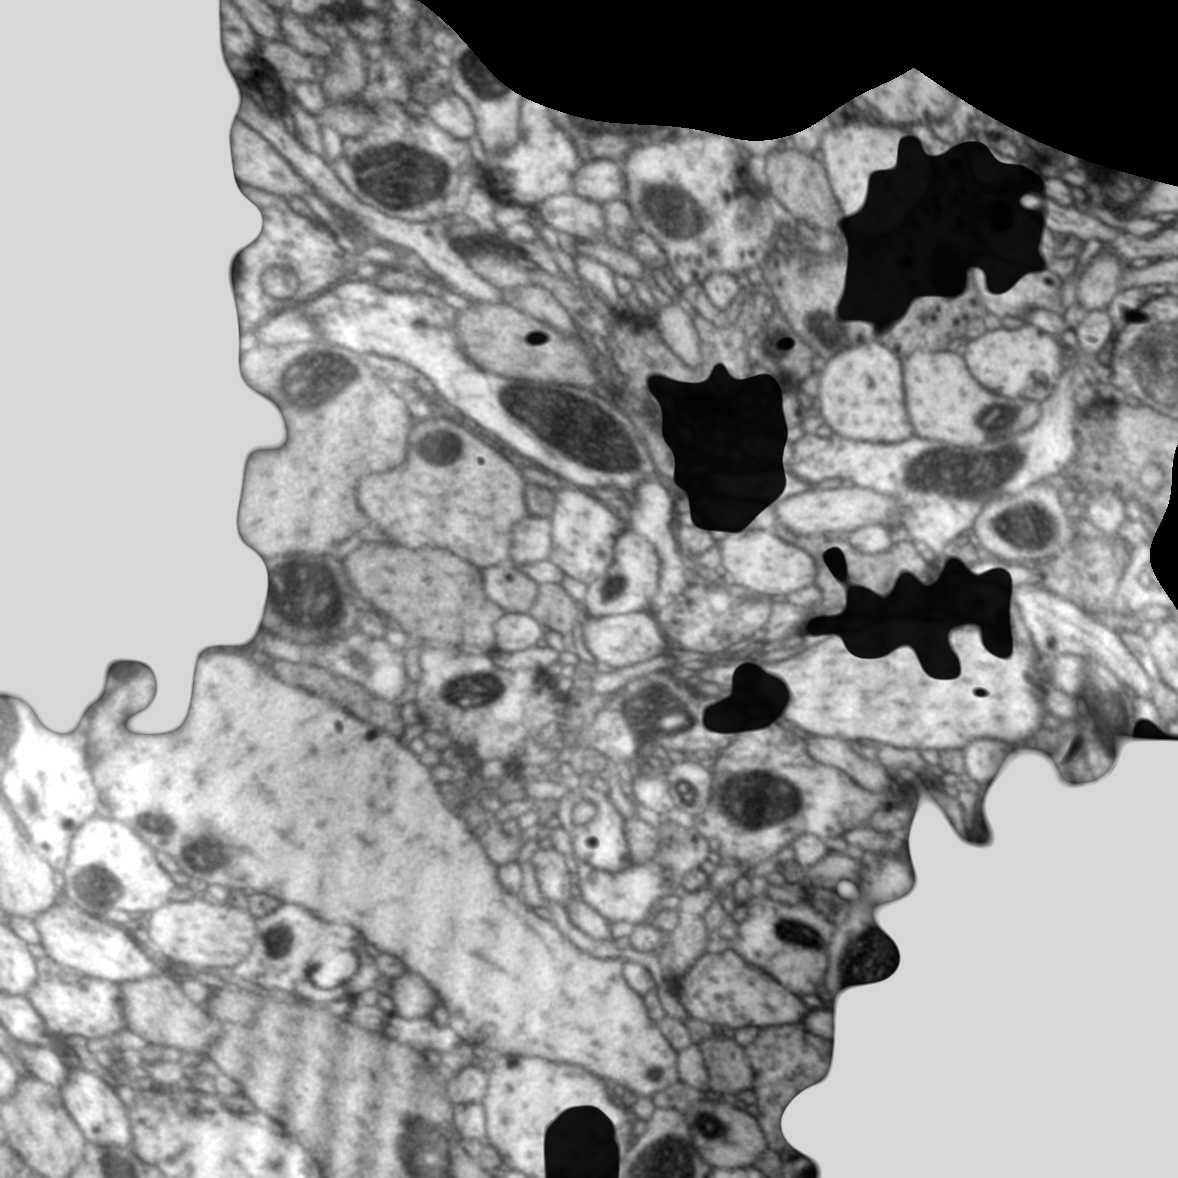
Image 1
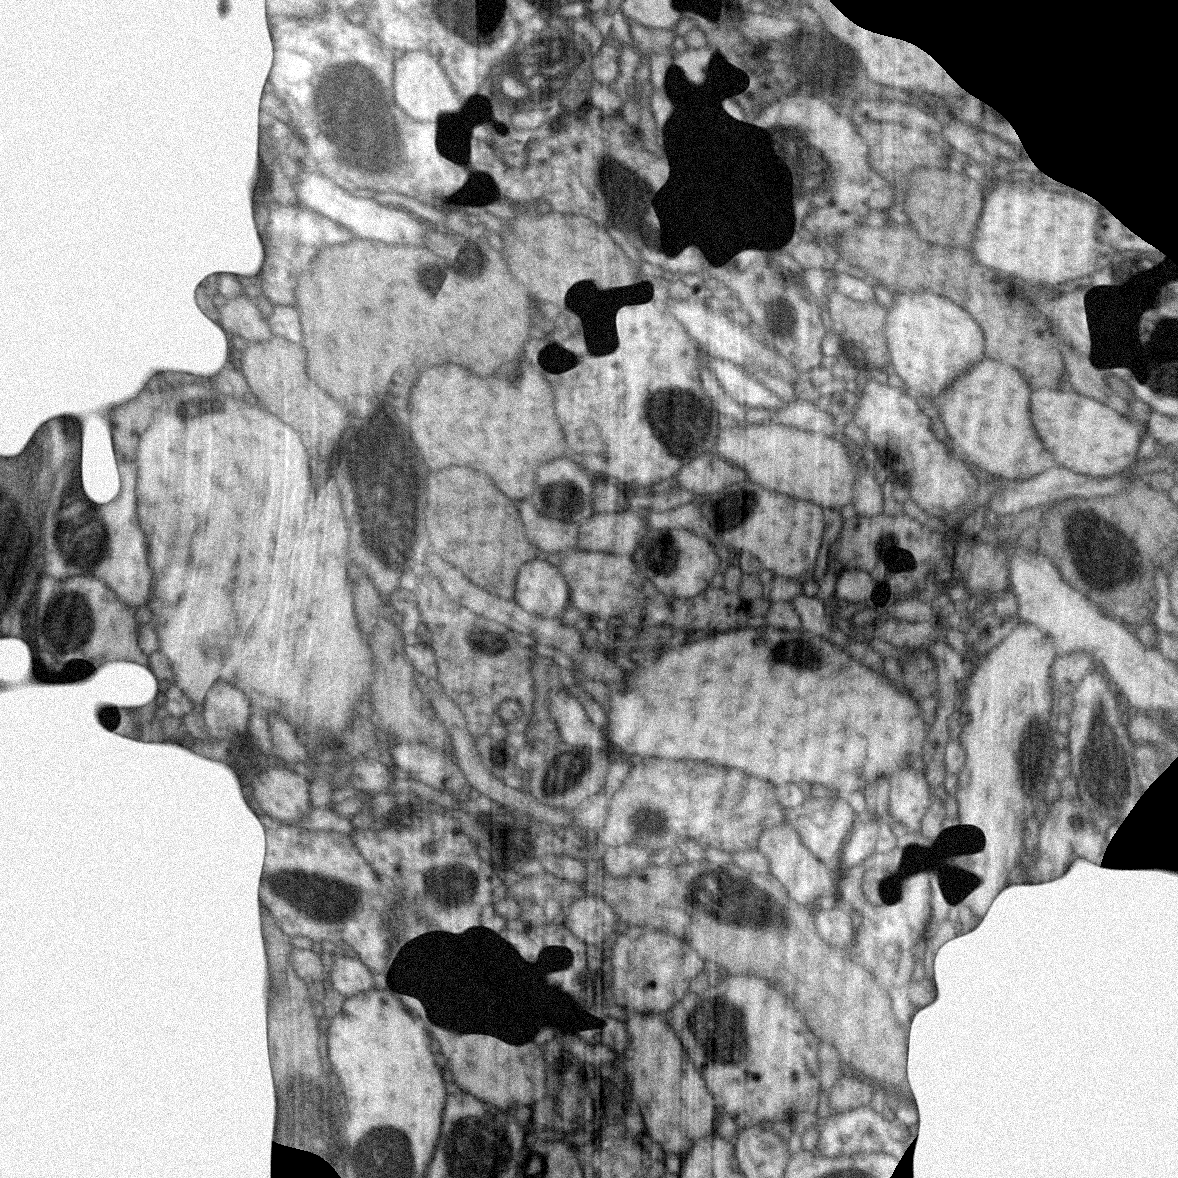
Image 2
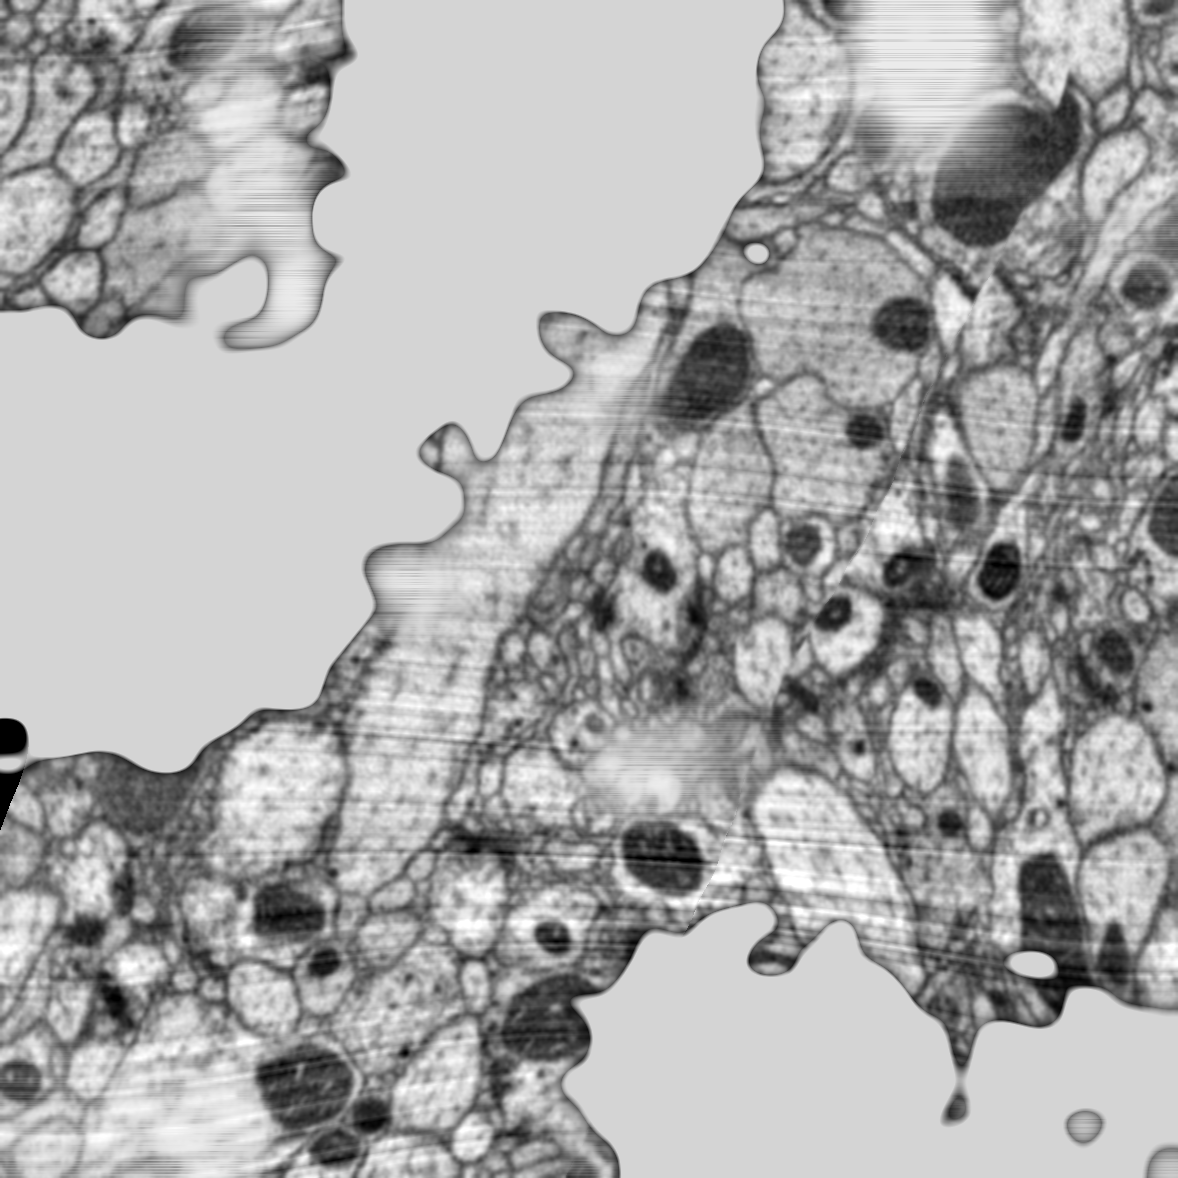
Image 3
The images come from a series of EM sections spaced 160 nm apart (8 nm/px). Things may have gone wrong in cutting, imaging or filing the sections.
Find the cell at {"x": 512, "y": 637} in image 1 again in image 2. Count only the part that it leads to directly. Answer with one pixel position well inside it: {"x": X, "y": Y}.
{"x": 540, "y": 589}

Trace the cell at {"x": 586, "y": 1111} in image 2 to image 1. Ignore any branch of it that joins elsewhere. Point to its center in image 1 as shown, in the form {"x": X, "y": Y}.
{"x": 730, "y": 1071}

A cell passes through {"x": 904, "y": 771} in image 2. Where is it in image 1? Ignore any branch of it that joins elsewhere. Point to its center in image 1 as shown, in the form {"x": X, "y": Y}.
{"x": 986, "y": 761}

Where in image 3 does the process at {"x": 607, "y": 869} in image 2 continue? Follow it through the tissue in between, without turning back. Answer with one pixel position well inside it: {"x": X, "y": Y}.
{"x": 567, "y": 857}

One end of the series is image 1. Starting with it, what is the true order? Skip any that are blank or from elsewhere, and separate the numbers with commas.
1, 3, 2

